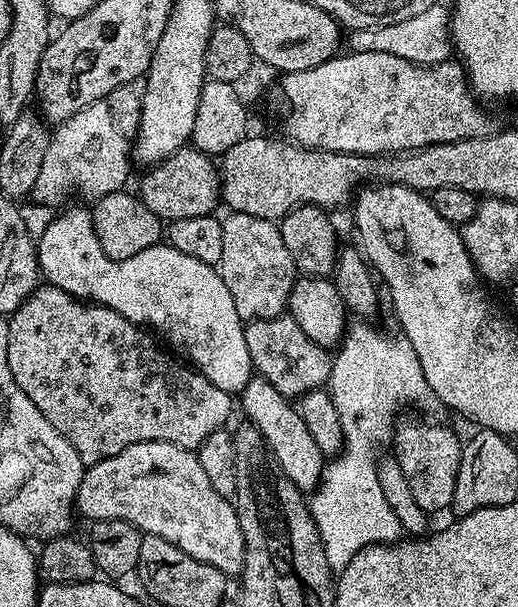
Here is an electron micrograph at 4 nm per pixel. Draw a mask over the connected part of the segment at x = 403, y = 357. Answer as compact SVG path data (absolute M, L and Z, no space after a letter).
M352 321L333 354L329 389L333 404L337 408L337 416L341 416L343 449L324 465L319 485L309 498L311 515L323 541L327 563L335 572L343 570L345 564L349 564L349 560L353 560L353 556L357 556L357 552L361 552L366 546L400 541L403 526L397 520L393 508L385 504L385 496L381 493L381 480L377 480L377 468L381 457L379 449L386 442L388 445L392 441L397 419L400 417L399 409L402 406L420 406L421 409L427 410L437 402L435 393L425 380L425 372L421 372L417 356L406 341L398 337L390 338L367 322L370 321Z

